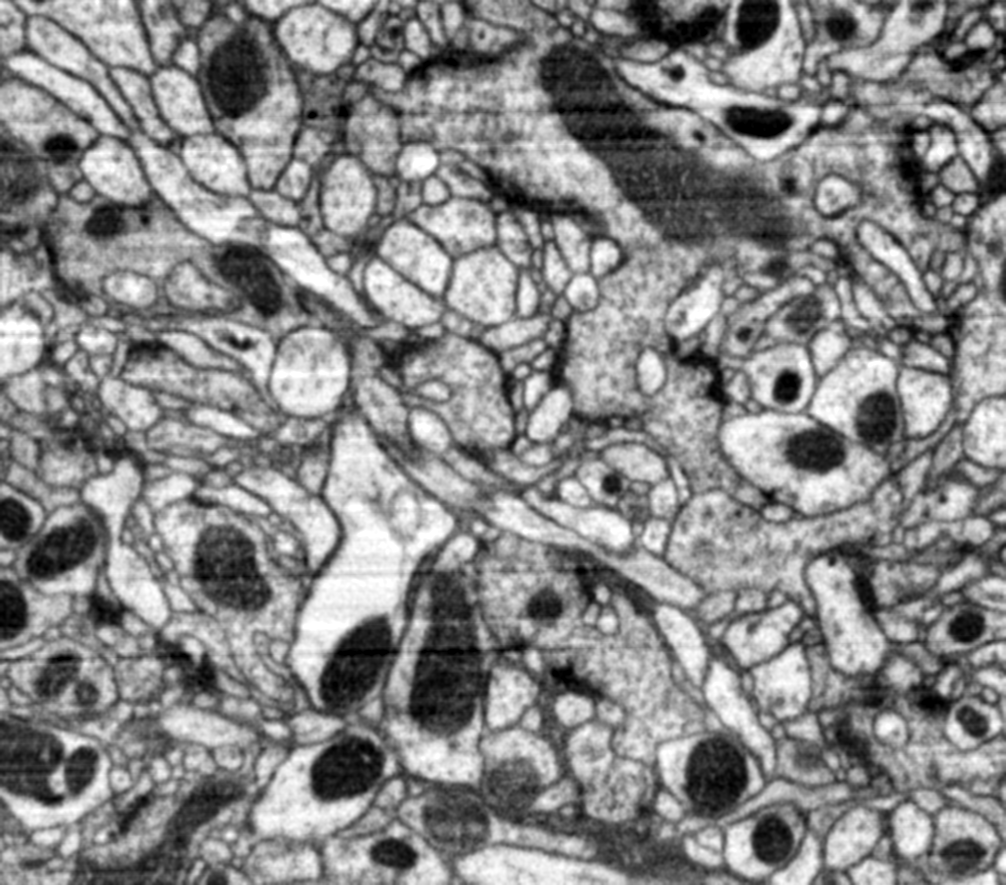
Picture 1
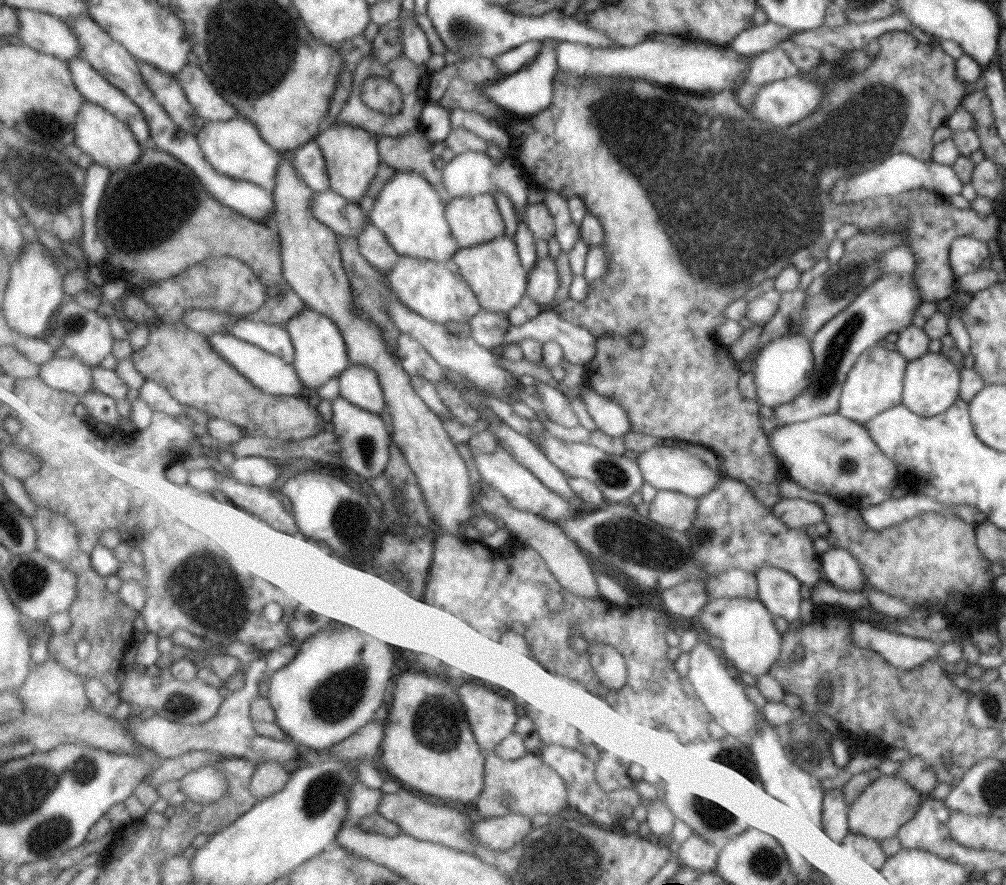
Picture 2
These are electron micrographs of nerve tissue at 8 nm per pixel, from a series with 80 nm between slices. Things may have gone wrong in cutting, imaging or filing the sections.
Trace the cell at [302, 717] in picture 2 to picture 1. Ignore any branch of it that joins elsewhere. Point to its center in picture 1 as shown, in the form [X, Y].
[390, 524]

